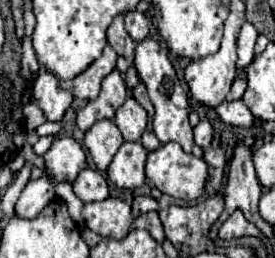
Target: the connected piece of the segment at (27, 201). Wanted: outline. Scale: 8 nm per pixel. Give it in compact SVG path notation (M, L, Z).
M46 175L40 179L34 179L24 187L16 203L16 215L34 219L50 201L54 201L54 197L56 197L54 183Z

